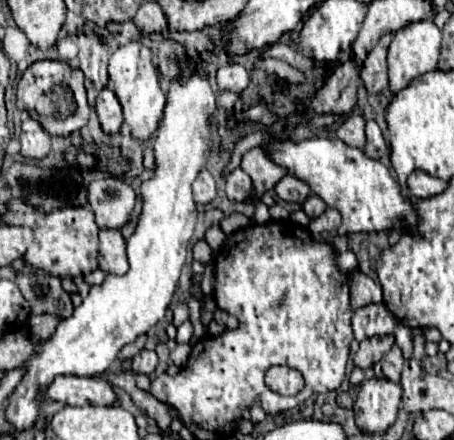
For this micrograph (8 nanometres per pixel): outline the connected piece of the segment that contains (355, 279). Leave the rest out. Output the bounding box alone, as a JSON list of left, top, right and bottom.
[350,272,382,308]

